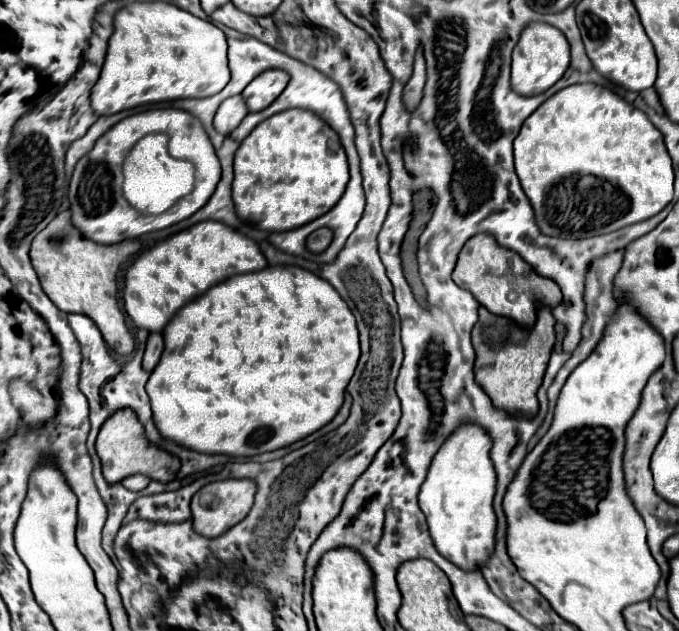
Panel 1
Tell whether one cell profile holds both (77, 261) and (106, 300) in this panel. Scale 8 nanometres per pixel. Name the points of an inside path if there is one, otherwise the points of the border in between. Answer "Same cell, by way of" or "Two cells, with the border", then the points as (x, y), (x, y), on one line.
Same cell, by way of (87, 286), (95, 302)

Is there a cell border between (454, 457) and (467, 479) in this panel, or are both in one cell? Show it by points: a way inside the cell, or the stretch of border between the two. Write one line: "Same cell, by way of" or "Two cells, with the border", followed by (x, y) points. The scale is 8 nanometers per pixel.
Same cell, by way of (453, 472)

